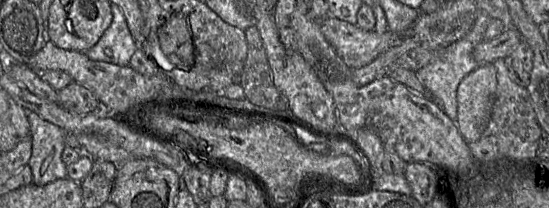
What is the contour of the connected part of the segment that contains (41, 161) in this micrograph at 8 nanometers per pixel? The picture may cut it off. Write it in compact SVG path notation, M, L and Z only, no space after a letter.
M26 110L26 115L32 138L32 153L27 163L32 170L32 183L43 186L66 178L67 165L61 157L66 132L31 110Z

